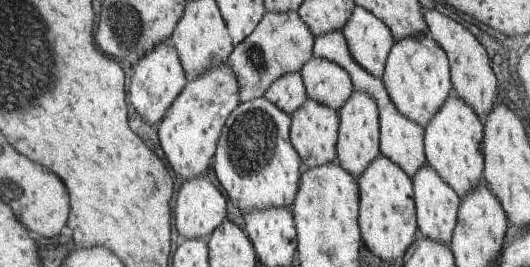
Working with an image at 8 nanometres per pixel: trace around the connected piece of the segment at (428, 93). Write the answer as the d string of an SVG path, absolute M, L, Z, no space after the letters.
M429 35L410 37L395 43L382 78L397 110L423 128L436 116L453 90L447 55Z

